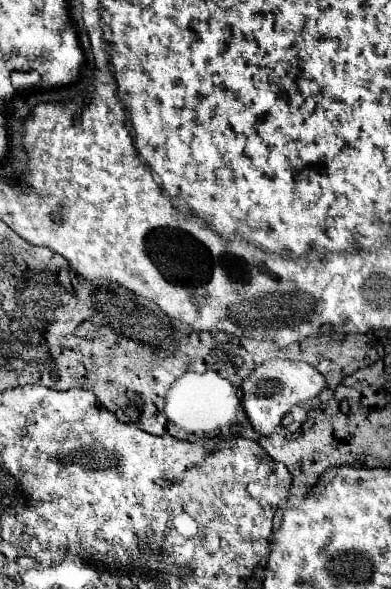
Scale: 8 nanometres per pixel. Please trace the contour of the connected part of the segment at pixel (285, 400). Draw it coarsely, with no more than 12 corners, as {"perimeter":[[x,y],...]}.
{"perimeter":[[267,360],[241,384],[251,426],[271,436],[325,378],[307,362]]}

